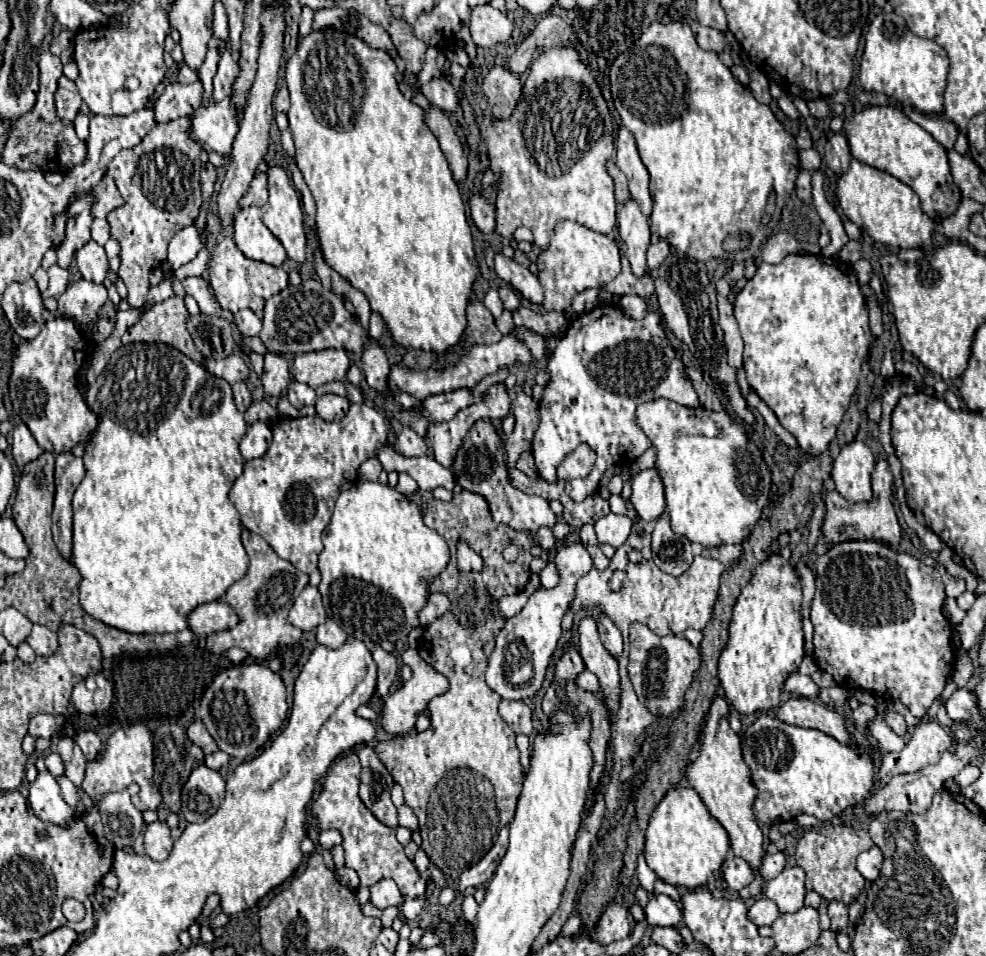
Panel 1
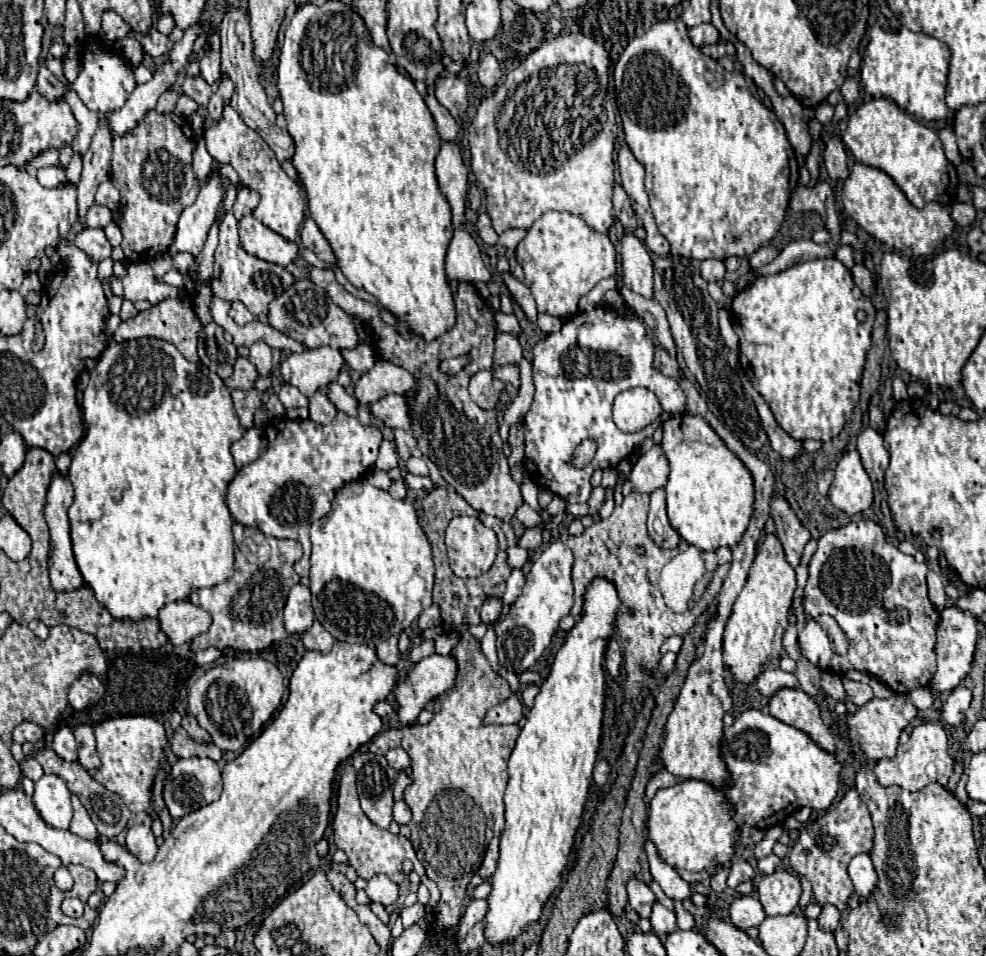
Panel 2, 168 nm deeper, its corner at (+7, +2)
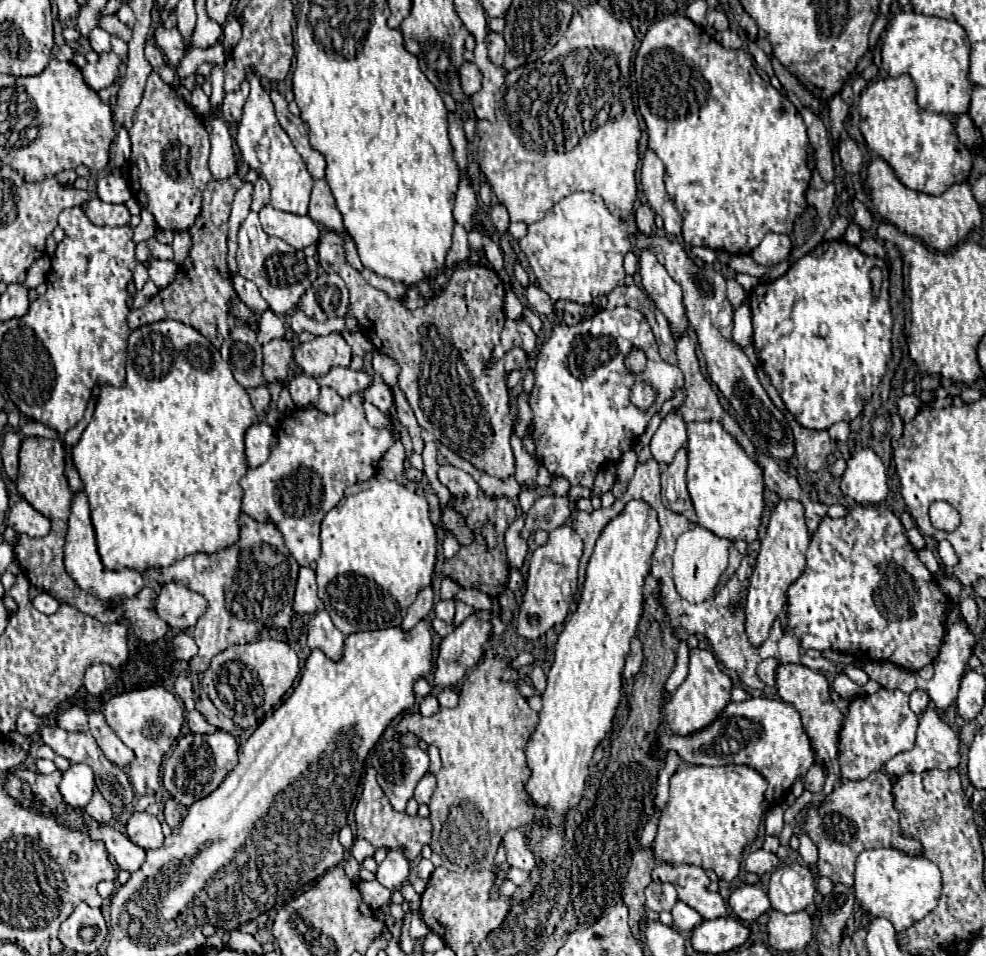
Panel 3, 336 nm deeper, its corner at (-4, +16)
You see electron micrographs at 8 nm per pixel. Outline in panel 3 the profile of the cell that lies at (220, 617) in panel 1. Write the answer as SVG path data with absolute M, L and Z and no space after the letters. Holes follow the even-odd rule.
M176 582L164 584L156 600L158 616L166 620L170 628L178 628L178 630L186 630L194 626L196 620L204 616L204 608L208 608L204 596Z

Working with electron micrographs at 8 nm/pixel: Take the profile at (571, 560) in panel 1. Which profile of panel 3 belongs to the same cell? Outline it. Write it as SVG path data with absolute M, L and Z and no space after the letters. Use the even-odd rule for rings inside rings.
M560 526L550 532L550 538L544 546L532 552L528 564L526 590L518 610L518 634L526 640L540 640L552 626L562 624L568 616L570 602L576 594L578 584L578 562L582 556L582 540L570 526Z

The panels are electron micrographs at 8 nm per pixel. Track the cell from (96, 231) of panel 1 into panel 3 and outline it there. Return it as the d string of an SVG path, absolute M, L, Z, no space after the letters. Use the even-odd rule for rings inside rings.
M110 174L98 180L98 198L108 204L124 204L132 198L132 190L128 188L128 182L122 176Z

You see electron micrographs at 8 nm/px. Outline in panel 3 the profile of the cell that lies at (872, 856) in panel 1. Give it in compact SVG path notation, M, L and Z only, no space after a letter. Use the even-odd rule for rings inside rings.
M874 848L864 850L856 860L854 890L864 912L888 918L894 930L900 932L936 908L942 892L942 878L938 866L926 858L910 858L894 848Z

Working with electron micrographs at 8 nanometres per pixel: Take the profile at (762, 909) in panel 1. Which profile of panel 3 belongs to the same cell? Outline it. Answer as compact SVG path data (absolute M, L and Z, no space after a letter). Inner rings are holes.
M742 884L730 896L728 904L730 904L732 912L744 922L754 922L754 920L758 920L760 914L770 910L770 900L758 884Z

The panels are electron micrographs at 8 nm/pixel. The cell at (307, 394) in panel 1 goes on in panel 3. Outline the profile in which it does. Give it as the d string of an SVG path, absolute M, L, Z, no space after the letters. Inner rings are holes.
M296 374L290 384L288 390L292 394L292 400L298 408L314 408L316 400L318 400L318 390L320 386L316 384L314 376L308 374Z

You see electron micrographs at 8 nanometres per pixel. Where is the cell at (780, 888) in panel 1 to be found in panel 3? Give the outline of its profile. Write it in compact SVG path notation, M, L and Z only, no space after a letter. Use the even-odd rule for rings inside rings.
M782 864L770 876L768 898L778 912L792 914L804 910L814 900L814 892L814 874L804 864Z

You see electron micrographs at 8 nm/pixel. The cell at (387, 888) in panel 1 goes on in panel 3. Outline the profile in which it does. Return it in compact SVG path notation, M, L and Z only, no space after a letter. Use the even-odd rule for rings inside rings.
M390 850L386 860L378 866L376 878L382 886L390 890L400 890L402 884L408 882L408 874L410 874L410 868L408 868L408 860L404 858L404 854Z

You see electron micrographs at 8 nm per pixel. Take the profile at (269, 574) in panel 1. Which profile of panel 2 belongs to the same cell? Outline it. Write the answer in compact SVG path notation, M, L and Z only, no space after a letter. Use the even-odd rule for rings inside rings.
M233 524L235 536L235 572L225 582L199 588L189 594L189 600L211 614L211 626L207 632L199 634L191 642L191 650L213 648L233 648L241 652L261 652L273 642L287 638L283 628L283 608L289 588L299 582L293 564L301 558L303 550L297 540L277 540L263 536L257 528L243 524Z

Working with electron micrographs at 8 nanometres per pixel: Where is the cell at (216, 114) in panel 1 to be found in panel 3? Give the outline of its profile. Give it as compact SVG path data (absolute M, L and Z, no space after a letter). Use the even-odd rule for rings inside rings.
M250 76L250 96L244 104L242 118L236 126L236 144L240 148L242 160L260 176L264 176L266 182L270 184L270 206L282 212L306 216L310 190L312 190L312 176L306 170L306 164L300 158L300 154L294 150L288 134L278 124L270 96L262 88L262 82L258 76Z

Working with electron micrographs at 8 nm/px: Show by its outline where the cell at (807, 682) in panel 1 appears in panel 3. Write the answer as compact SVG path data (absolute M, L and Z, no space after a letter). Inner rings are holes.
M768 658L762 660L758 666L758 678L766 684L766 686L774 686L776 684L776 668L780 666L780 658Z

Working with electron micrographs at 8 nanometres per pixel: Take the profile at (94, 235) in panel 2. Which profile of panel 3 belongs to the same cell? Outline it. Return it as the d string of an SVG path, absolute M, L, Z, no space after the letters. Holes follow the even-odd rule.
M92 198L86 204L86 216L96 226L123 226L129 223L131 214L124 204L106 204L100 198Z

